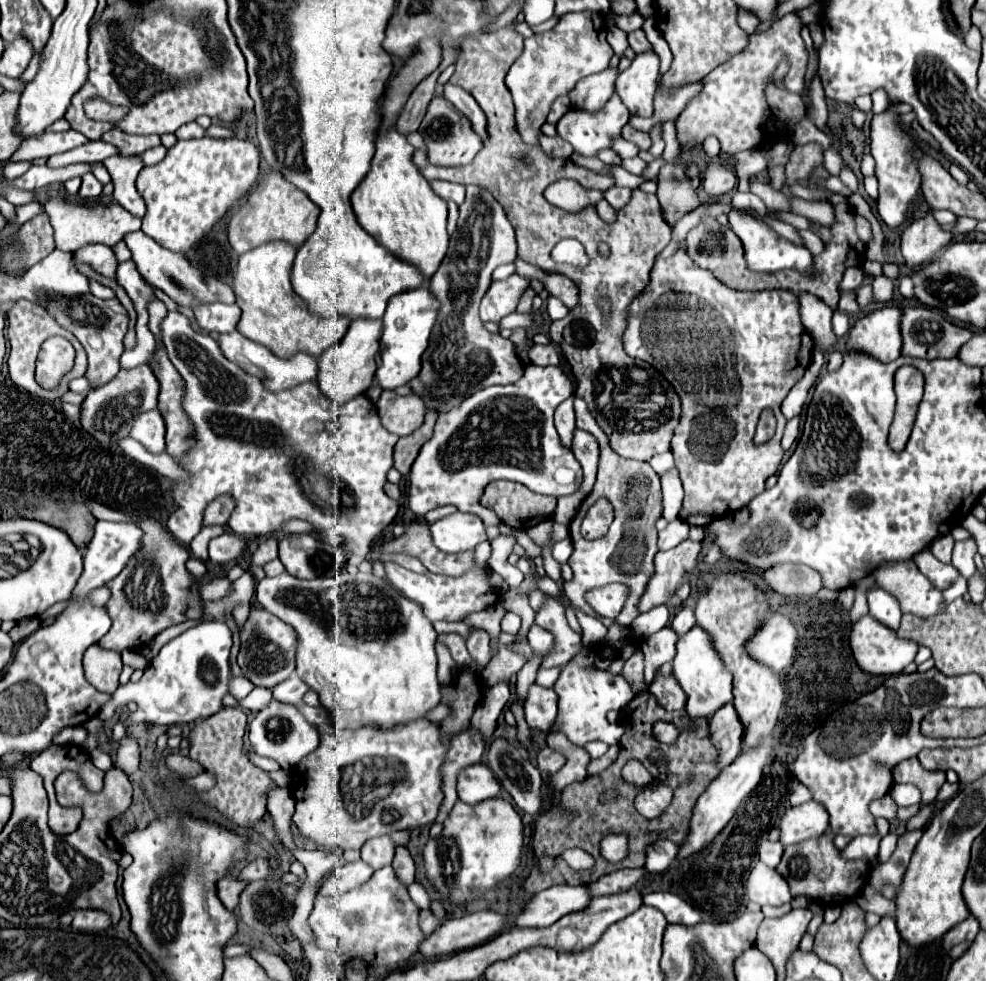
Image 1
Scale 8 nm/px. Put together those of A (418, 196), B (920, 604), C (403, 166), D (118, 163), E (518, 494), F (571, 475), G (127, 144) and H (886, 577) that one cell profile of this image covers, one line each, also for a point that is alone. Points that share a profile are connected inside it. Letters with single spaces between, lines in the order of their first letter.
A C
B H
D
E
F
G

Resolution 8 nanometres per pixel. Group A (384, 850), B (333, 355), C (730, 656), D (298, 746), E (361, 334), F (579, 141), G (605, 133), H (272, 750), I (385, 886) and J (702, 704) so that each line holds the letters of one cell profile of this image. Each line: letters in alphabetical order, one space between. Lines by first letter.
A
B E
C
D H
F G
I
J

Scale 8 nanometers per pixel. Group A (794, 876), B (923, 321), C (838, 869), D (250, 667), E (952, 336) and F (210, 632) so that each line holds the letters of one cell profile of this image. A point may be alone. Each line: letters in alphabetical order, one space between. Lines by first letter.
A C
B E
D
F

